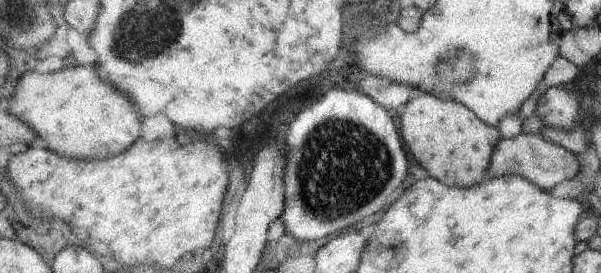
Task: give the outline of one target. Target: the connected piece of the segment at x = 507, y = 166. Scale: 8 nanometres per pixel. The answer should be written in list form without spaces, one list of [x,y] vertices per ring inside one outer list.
[[[519,133],[511,139],[500,138],[493,146],[486,169],[486,177],[519,176],[541,191],[548,191],[557,183],[567,181],[581,172],[580,158],[562,147],[549,143],[539,134]]]

